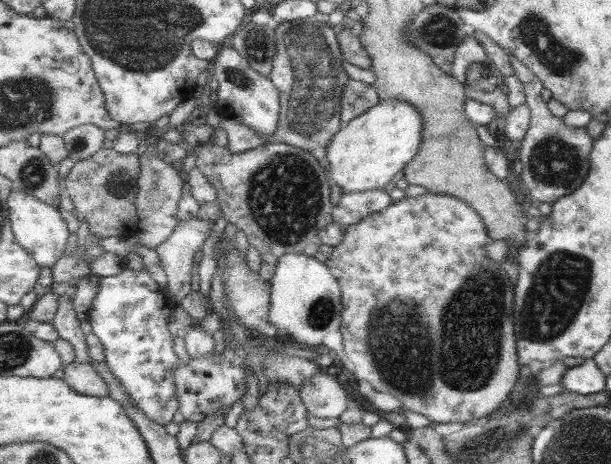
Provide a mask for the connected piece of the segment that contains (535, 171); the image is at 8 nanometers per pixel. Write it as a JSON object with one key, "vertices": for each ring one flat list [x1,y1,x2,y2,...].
{"vertices":[[507,53,510,66,515,76,524,87,524,104,529,108,530,122,514,158,521,163,520,179,524,184,527,200,550,205,557,198,571,193,582,185,582,179,589,169,588,155,591,151,592,139,585,127,572,127,563,124,561,117,553,116,541,100,539,93,544,87,515,56]]}

